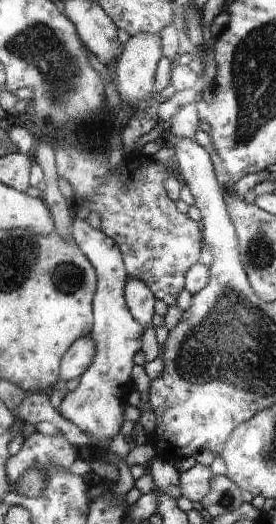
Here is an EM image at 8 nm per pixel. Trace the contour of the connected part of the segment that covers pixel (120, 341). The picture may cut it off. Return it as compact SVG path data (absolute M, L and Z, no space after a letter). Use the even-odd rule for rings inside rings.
M75 214L72 218L72 226L73 238L77 246L84 251L85 258L88 258L95 267L99 279L95 300L92 301L92 332L88 334L96 340L97 352L92 365L81 375L77 388L65 395L56 411L65 420L76 424L85 434L95 436L94 444L90 448L94 451L94 455L100 457L107 456L109 440L120 432L119 428L124 421L125 408L119 394L129 391L125 384L131 378L133 356L141 350L143 326L129 310L127 299L124 297L129 276L120 247L103 231L93 228L87 220Z

